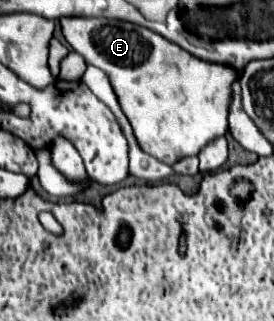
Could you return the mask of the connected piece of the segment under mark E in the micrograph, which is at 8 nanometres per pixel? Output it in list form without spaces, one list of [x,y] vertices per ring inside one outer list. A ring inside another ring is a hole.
[[[64,17],[62,33],[76,53],[80,53],[88,65],[102,69],[112,83],[118,103],[128,117],[134,137],[140,149],[166,165],[174,165],[182,157],[198,155],[208,143],[228,133],[228,109],[232,103],[232,83],[238,81],[240,73],[222,63],[210,63],[186,53],[186,49],[170,43],[166,37],[128,23],[128,21],[102,21],[98,17]]]

